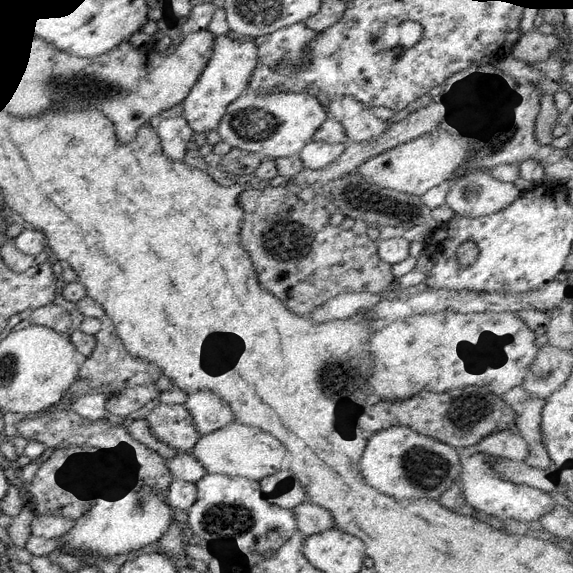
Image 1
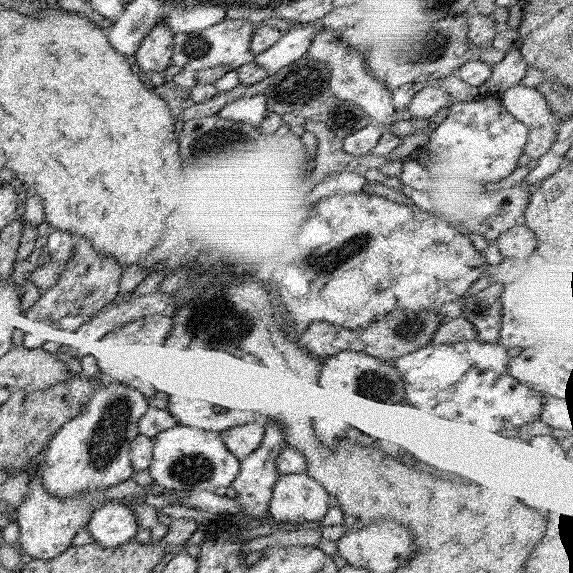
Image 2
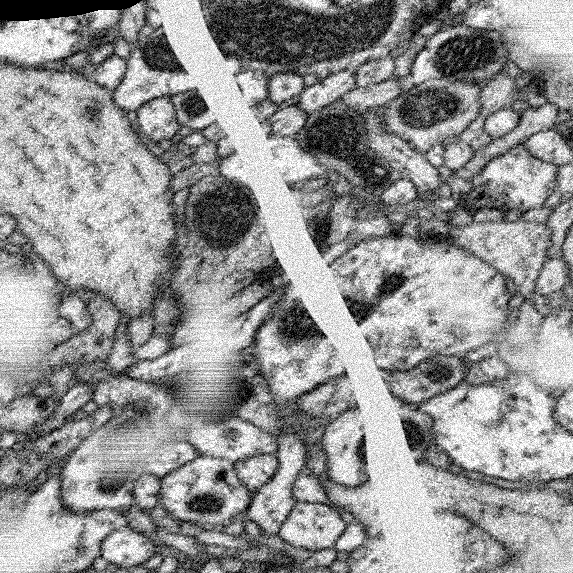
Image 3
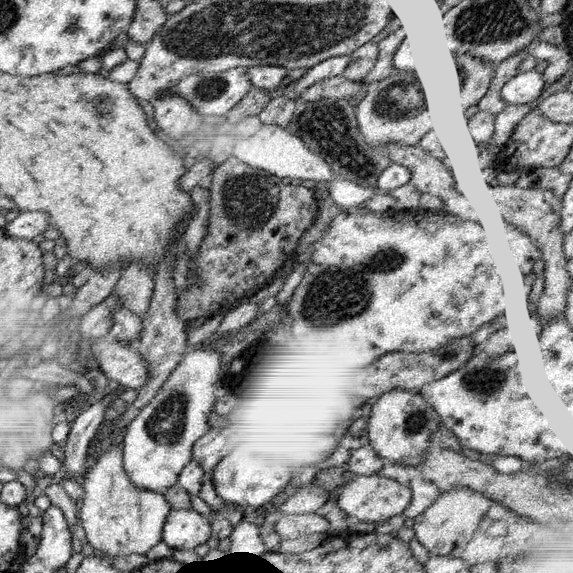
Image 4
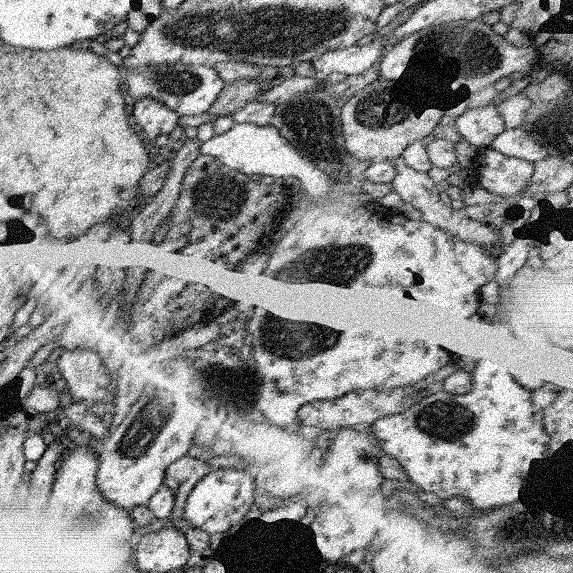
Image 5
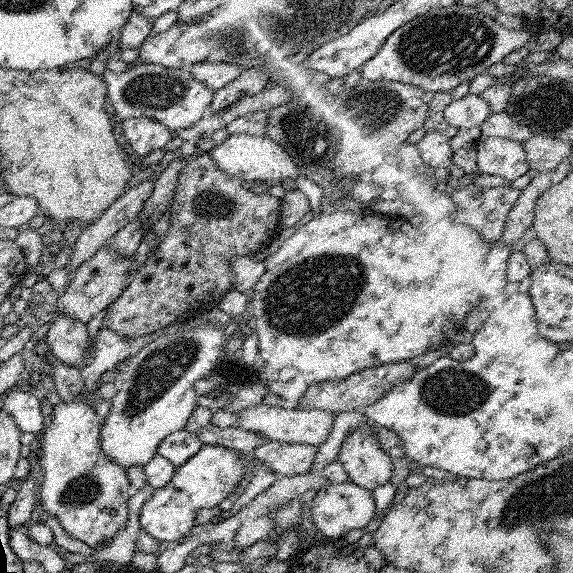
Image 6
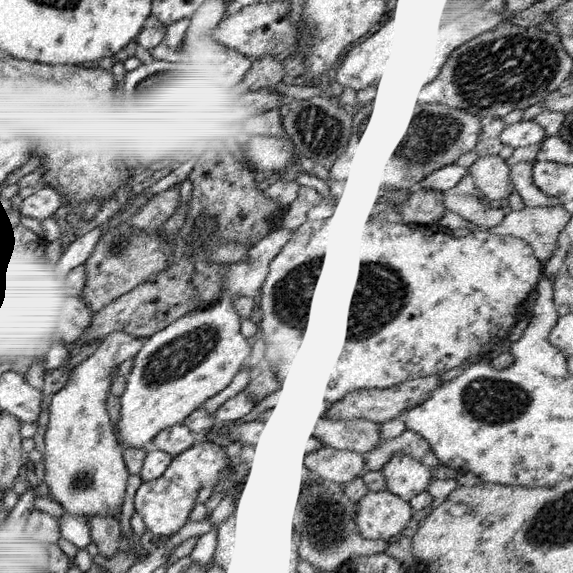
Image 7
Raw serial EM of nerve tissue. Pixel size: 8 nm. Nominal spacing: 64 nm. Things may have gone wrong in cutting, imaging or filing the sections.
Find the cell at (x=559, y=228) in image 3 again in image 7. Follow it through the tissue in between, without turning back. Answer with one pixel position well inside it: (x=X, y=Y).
(x=531, y=425)

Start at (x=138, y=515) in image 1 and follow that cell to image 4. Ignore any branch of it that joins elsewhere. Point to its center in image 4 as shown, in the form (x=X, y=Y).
(x=157, y=445)

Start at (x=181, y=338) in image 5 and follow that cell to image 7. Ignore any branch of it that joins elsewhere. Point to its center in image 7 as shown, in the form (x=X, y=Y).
(x=86, y=474)

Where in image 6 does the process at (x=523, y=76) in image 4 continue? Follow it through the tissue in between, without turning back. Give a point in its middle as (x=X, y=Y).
(x=471, y=113)

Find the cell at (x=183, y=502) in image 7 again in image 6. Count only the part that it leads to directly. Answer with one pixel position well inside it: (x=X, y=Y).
(x=215, y=472)

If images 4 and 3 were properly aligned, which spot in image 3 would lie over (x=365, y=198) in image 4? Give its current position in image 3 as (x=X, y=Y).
(x=369, y=210)

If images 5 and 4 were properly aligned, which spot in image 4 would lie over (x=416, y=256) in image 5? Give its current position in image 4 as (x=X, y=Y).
(x=441, y=251)

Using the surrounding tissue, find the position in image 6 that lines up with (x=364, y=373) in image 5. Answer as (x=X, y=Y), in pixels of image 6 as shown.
(x=374, y=345)

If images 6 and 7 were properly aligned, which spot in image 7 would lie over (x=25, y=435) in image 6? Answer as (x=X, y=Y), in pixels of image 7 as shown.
(x=32, y=426)

